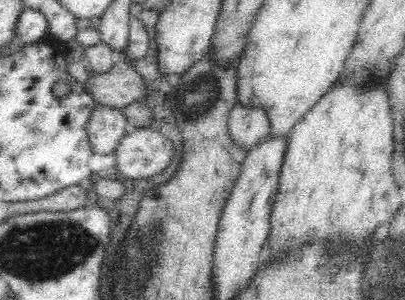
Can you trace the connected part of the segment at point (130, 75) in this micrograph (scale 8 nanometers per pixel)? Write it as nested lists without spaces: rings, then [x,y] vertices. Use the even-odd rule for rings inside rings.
[[[119,58],[108,73],[91,73],[84,87],[98,100],[99,105],[121,108],[141,101],[148,93],[148,81],[136,70],[135,62]]]

